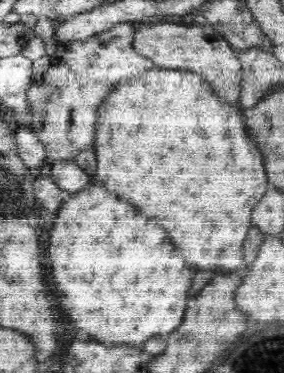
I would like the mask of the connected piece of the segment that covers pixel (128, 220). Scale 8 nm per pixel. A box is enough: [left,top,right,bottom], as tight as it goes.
[50,186,194,346]

